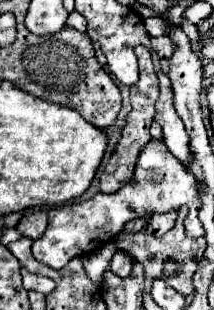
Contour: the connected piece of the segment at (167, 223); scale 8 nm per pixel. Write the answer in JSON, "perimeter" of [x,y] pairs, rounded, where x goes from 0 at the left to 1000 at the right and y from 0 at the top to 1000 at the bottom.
{"perimeter":[[[790,681],[790,687],[724,687],[696,713],[696,739],[715,745],[715,758],[771,758],[808,726],[818,726],[818,706],[827,706],[827,681]]]}

